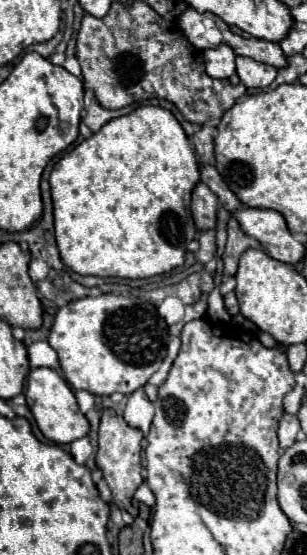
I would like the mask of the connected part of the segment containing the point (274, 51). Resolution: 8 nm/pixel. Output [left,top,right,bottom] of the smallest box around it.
[212,16,288,70]

